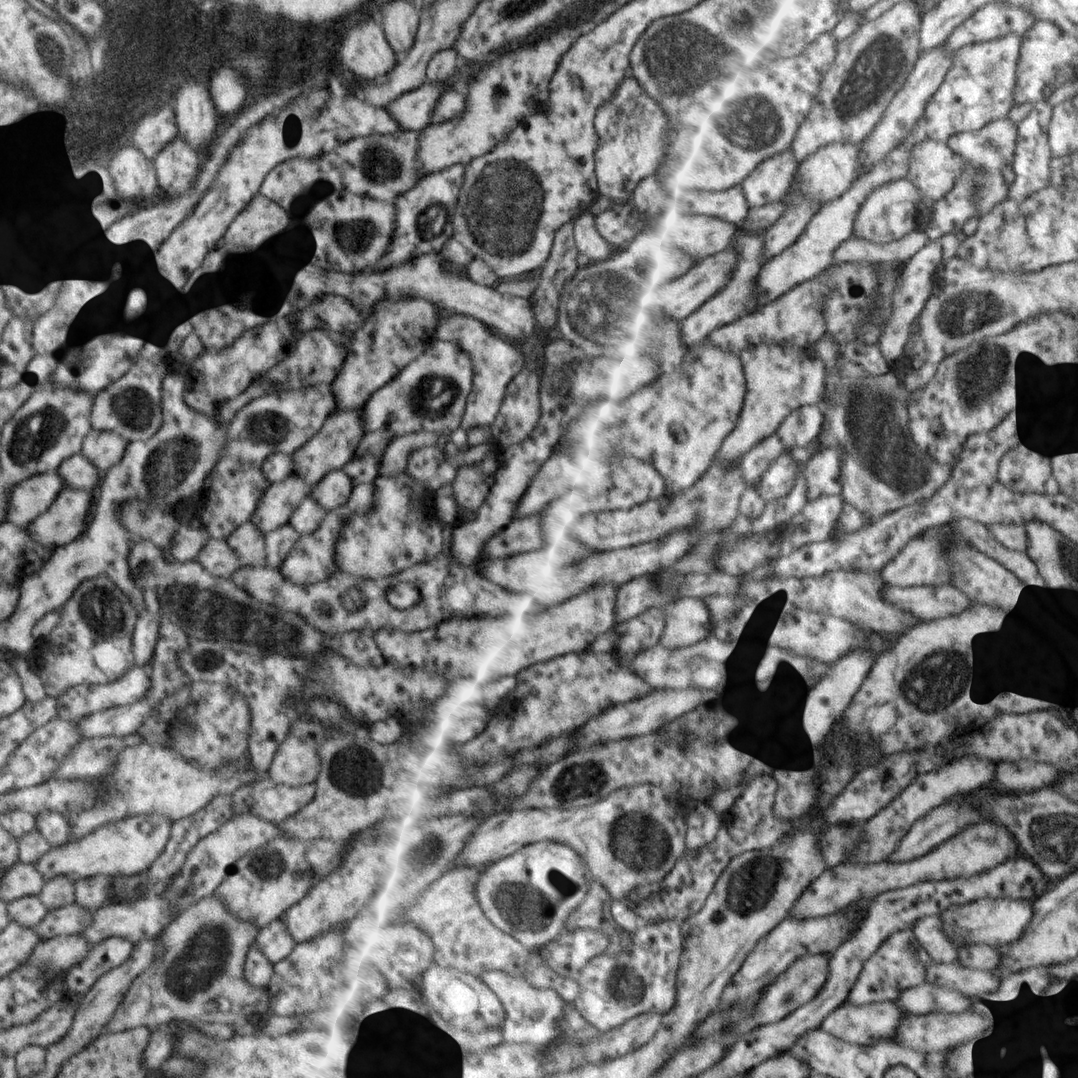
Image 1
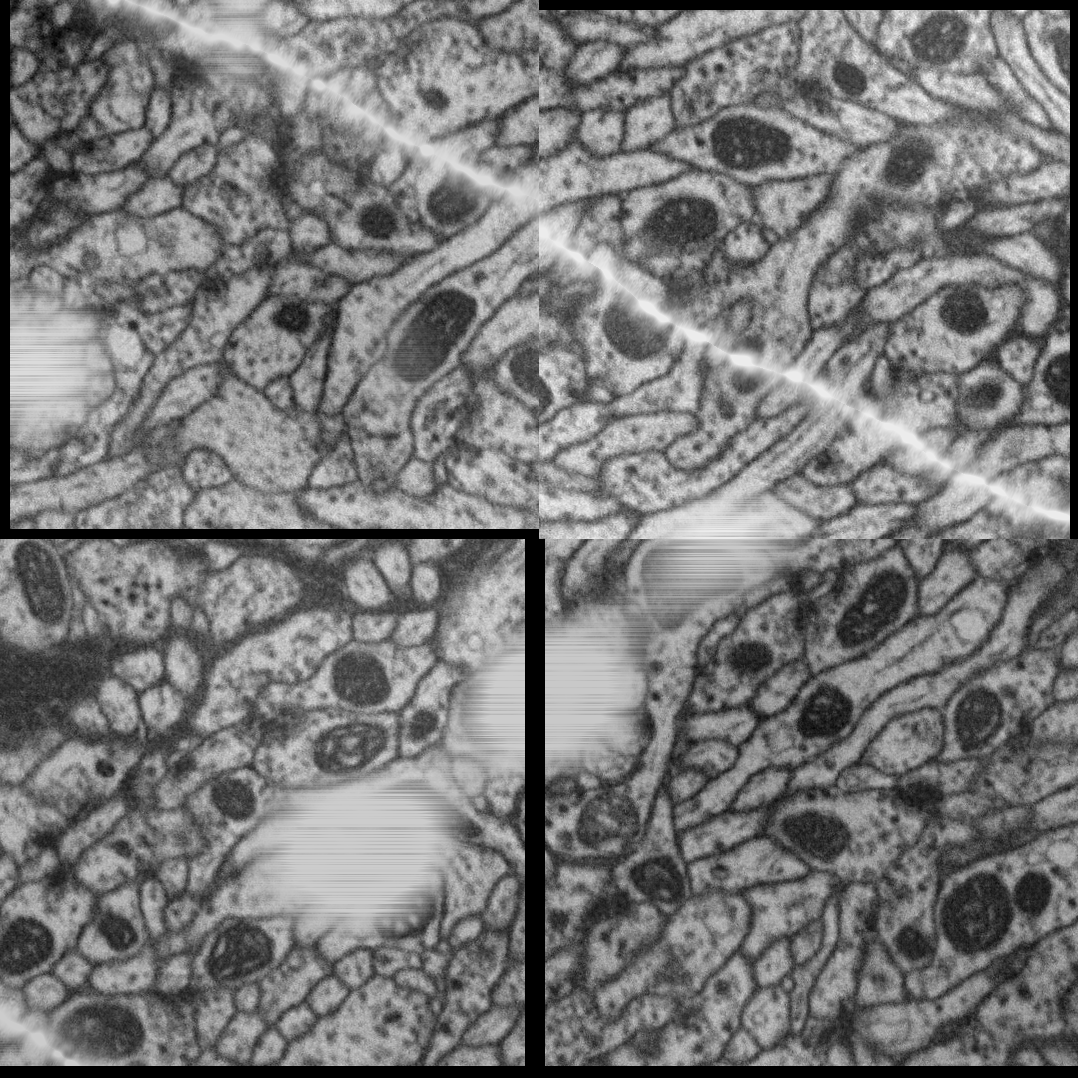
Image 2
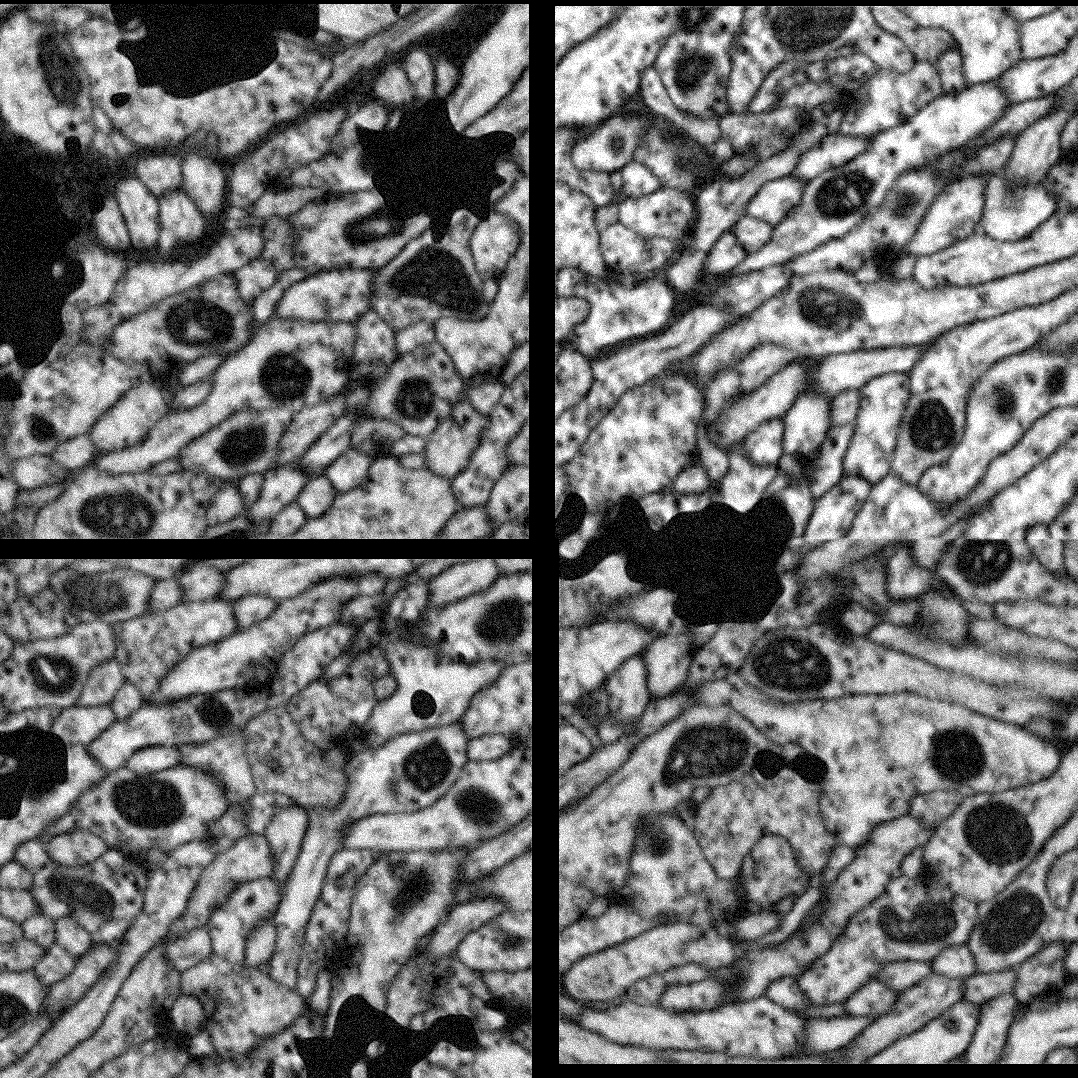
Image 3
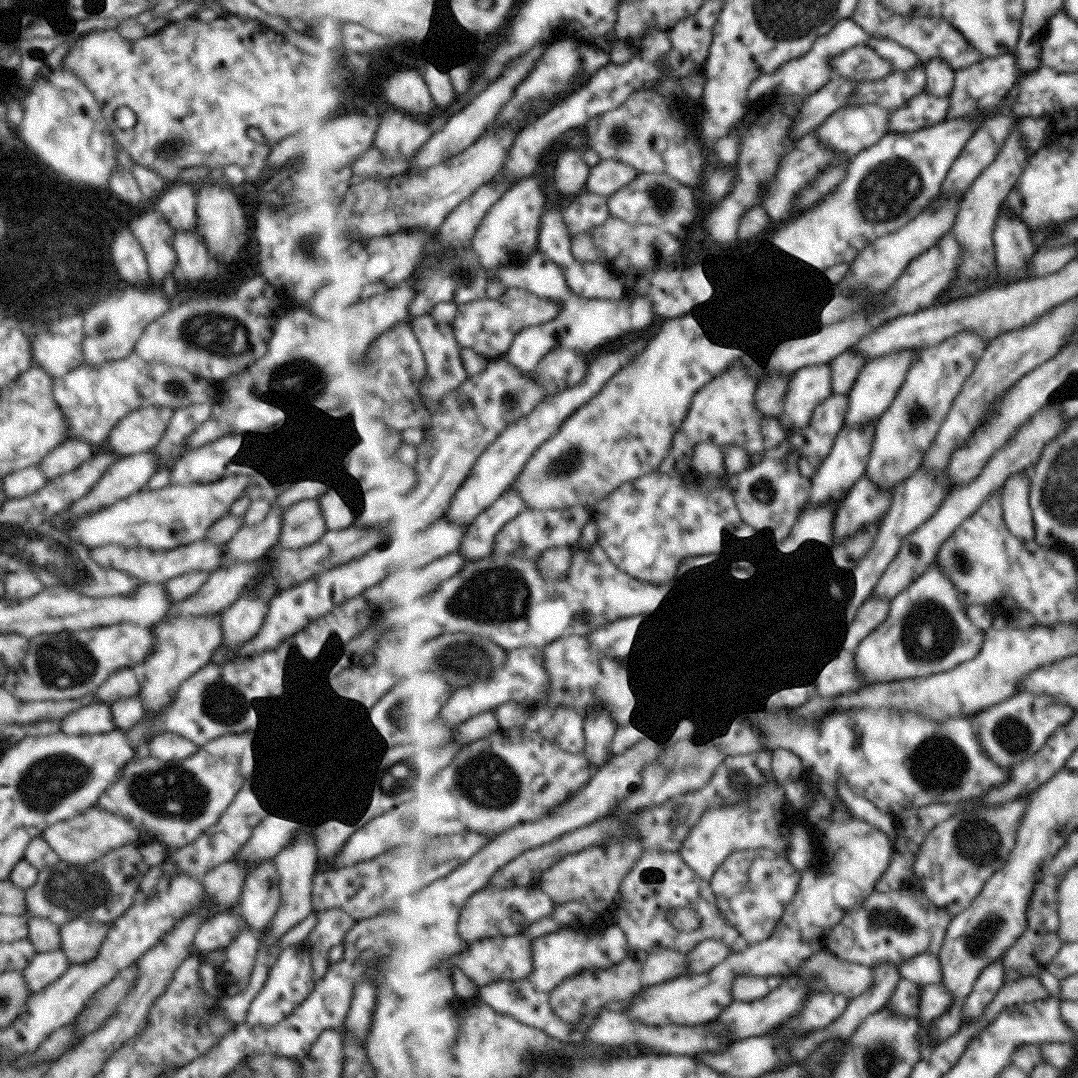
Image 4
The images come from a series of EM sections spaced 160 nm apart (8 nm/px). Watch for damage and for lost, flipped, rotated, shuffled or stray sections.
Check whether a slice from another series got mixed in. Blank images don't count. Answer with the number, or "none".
none

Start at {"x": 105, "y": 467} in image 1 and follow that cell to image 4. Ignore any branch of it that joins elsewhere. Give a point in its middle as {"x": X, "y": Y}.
{"x": 72, "y": 455}

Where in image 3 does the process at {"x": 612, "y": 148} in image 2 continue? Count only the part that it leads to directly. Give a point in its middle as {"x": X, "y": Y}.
{"x": 628, "y": 689}

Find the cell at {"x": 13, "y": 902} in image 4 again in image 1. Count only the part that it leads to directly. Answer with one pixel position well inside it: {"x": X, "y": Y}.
{"x": 132, "y": 845}

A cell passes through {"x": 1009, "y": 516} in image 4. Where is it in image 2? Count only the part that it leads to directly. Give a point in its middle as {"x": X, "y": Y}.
{"x": 1007, "y": 31}

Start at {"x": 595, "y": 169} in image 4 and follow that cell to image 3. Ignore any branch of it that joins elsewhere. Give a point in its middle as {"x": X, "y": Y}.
{"x": 636, "y": 181}

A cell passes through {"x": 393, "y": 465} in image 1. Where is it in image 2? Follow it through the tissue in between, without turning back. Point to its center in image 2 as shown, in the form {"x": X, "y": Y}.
{"x": 386, "y": 961}

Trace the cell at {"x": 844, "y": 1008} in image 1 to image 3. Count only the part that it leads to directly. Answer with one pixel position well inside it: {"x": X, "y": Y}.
{"x": 785, "y": 992}

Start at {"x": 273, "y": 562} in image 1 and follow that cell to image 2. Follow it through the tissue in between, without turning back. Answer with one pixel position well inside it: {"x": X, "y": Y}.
{"x": 270, "y": 1048}

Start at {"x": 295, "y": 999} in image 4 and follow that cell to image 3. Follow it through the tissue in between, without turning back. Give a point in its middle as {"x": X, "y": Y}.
{"x": 415, "y": 769}

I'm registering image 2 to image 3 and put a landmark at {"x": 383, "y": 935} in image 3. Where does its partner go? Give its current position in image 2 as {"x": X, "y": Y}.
{"x": 408, "y": 370}

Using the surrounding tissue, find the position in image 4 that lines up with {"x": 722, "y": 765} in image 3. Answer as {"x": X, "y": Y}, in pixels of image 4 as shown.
{"x": 701, "y": 771}

